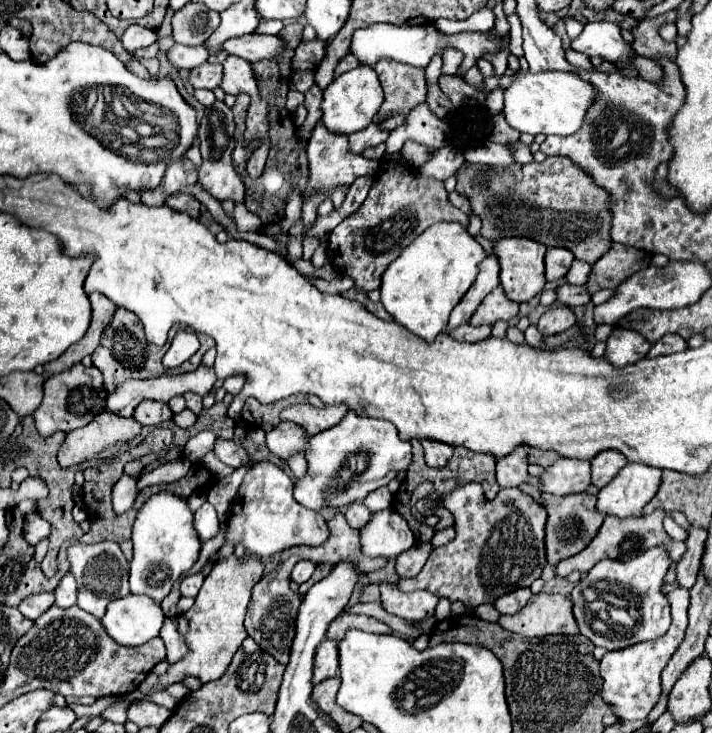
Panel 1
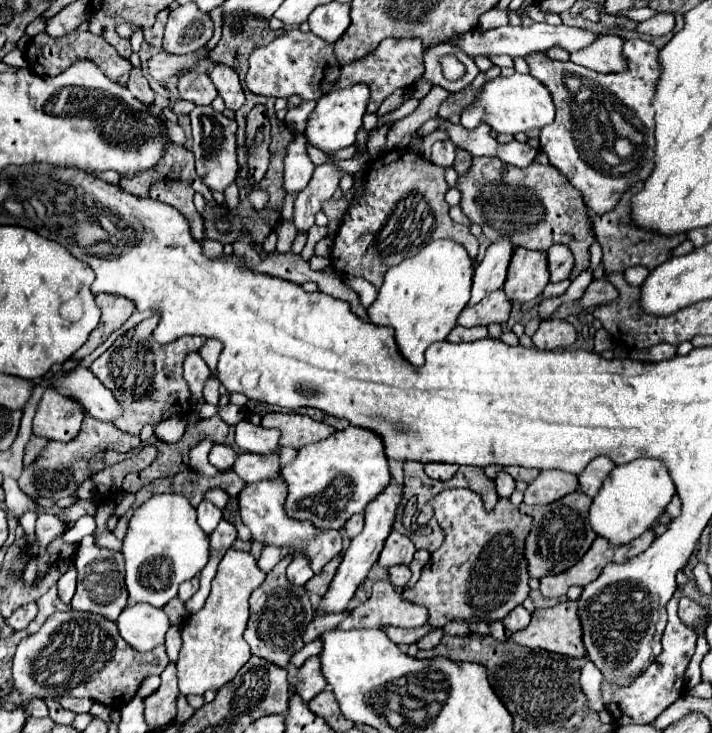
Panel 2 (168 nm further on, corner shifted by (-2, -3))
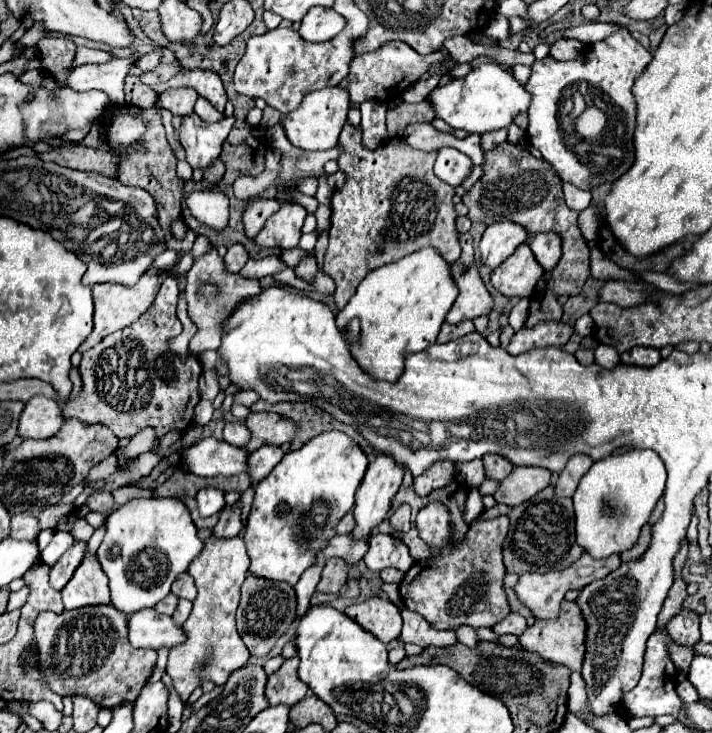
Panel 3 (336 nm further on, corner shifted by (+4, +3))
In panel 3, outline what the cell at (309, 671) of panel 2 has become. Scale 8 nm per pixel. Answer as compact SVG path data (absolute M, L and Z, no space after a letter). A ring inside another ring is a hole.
M297 656L285 660L281 668L267 678L265 684L265 698L269 706L277 706L277 704L293 706L299 700L303 700L307 692L309 688L297 678Z

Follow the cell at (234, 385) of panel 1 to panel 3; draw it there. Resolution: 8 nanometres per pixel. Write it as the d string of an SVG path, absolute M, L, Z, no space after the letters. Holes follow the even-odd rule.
M241 390L241 392L235 394L235 402L243 404L243 406L247 406L247 408L251 408L257 400L259 400L259 394L253 392L253 390Z

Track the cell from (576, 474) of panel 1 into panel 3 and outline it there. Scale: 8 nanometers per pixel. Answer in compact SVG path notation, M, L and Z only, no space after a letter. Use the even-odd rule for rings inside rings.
M515 466L513 472L499 482L493 498L507 506L519 506L527 502L533 494L547 488L551 482L551 472L545 468Z

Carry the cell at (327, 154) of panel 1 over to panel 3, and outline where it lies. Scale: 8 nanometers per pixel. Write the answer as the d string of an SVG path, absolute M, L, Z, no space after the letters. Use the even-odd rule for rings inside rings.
M299 204L281 206L279 212L275 212L271 218L267 218L261 232L253 238L253 242L259 246L259 250L265 248L297 248L301 238L301 226L307 212Z

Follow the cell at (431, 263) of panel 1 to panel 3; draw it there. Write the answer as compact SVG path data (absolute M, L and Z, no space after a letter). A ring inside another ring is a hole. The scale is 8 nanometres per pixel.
M419 250L417 254L409 254L409 258L373 270L339 312L337 328L347 330L349 322L359 318L361 332L353 346L349 346L351 356L373 380L397 382L403 374L405 354L421 352L435 344L439 328L455 298L457 286L453 286L453 278L449 278L449 264L437 258L435 250Z

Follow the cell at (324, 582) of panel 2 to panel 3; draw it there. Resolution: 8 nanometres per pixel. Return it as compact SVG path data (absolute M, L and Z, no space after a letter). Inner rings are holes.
M329 558L323 574L321 574L321 582L317 586L319 592L325 594L337 594L341 590L341 586L347 582L347 564L341 558Z

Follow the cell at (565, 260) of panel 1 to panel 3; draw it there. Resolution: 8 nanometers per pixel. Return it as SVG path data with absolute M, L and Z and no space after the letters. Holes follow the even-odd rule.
M537 232L529 238L529 248L543 270L553 270L561 258L561 238L555 232Z

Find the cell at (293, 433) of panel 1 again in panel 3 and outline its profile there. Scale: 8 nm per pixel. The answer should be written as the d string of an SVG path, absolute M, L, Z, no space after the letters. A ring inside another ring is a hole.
M227 422L223 428L223 440L231 446L245 446L245 442L249 442L249 430L239 422Z

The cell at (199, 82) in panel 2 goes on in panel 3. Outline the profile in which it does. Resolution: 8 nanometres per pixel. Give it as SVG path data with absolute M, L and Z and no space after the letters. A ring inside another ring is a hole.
M177 88L177 90L167 90L165 94L159 96L159 106L169 110L173 116L189 116L193 114L193 104L197 100L197 94L189 88Z

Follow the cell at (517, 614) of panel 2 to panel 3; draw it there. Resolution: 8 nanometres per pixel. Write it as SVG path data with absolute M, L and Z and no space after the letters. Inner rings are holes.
M509 614L509 618L505 618L505 622L499 622L493 632L497 636L503 636L503 634L515 634L515 636L521 636L523 632L527 630L527 622L523 616L519 614Z

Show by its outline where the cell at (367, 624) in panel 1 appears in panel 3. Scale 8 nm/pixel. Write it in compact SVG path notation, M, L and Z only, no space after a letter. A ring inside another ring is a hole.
M406 607L401 609L403 617L403 627L401 630L401 640L403 642L411 642L411 644L419 644L421 648L447 648L457 644L457 634L455 632L445 632L445 630L433 630L433 626L429 626L419 614L413 614Z

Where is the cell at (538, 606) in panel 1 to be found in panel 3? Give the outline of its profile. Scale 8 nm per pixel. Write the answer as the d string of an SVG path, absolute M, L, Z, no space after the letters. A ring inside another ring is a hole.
M563 600L561 602L561 614L557 620L549 620L549 622L537 620L533 626L529 626L519 636L519 642L525 650L537 652L539 656L543 656L549 662L563 664L571 672L579 672L583 666L583 656L585 656L585 630L587 630L587 624L585 624L585 618L581 614L579 604Z

